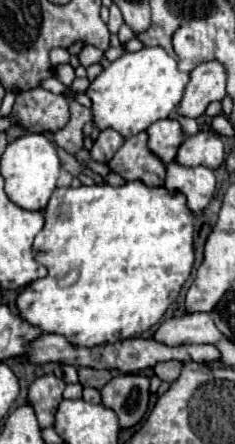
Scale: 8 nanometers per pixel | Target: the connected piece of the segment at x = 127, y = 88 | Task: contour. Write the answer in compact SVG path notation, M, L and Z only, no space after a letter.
M145 46L139 52L125 52L119 60L111 62L87 88L91 100L93 126L97 130L113 128L123 138L135 136L147 130L153 122L169 118L169 114L179 106L189 74L177 68L177 62L159 46Z

